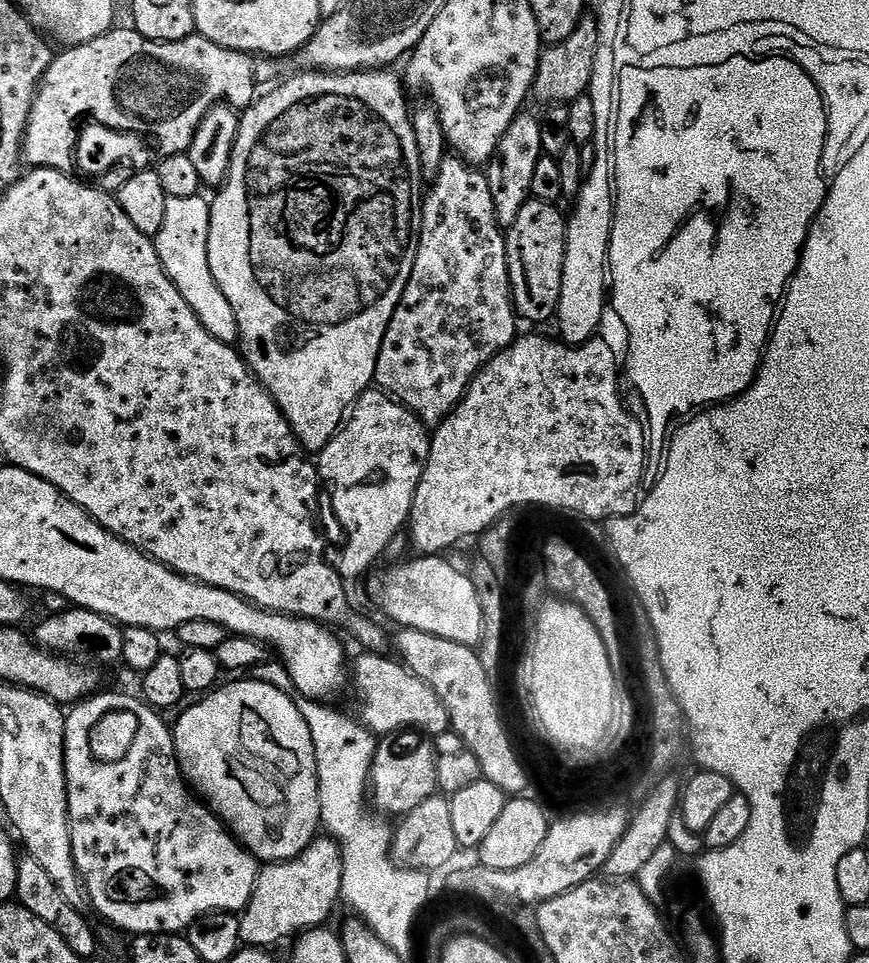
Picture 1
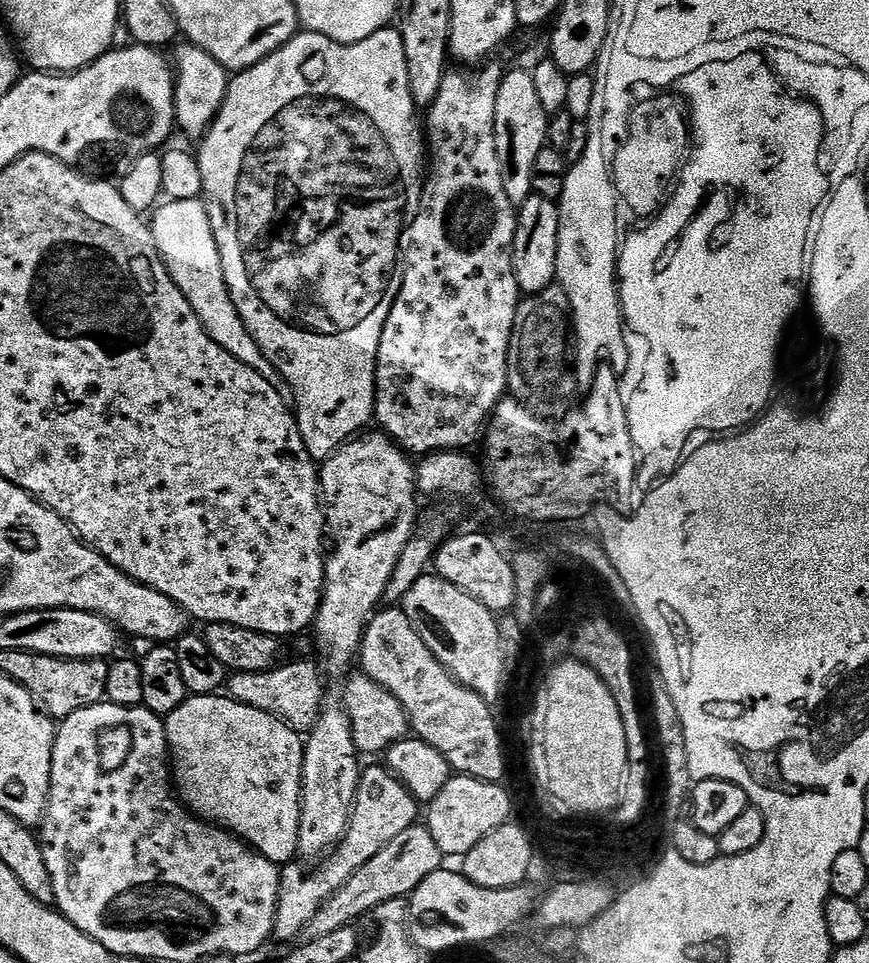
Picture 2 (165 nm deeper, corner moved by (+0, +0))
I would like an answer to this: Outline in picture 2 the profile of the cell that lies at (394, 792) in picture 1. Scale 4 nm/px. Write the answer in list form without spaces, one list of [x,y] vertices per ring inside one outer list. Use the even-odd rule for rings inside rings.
[[[365,767],[360,773],[358,782],[358,794],[352,807],[352,817],[348,823],[348,829],[344,839],[328,853],[326,859],[313,872],[307,872],[303,863],[292,862],[283,869],[280,878],[280,901],[276,907],[276,921],[274,922],[273,937],[278,941],[292,940],[299,932],[307,929],[309,922],[318,914],[318,910],[329,898],[341,888],[342,885],[382,846],[390,846],[402,830],[406,830],[411,824],[417,823],[418,815],[422,812],[421,805],[410,794],[410,790],[388,771],[387,767]]]

